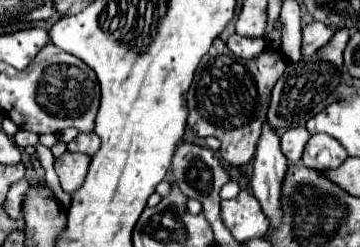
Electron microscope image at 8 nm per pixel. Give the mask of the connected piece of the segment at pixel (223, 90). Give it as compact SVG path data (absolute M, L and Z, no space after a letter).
M214 39L208 55L210 57L204 57L198 65L192 87L188 91L188 125L198 137L212 135L220 139L222 147L219 153L226 163L246 165L256 151L260 127L268 113L272 87L284 73L288 59L274 51L264 51L258 59L252 61L228 57L230 49L222 39Z

